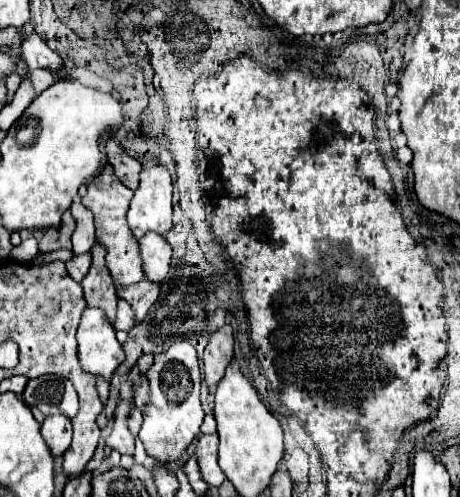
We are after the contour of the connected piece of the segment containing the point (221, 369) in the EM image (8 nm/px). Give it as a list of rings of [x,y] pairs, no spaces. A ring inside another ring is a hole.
[[[231,325],[219,327],[211,333],[203,353],[203,373],[209,387],[217,385],[225,373],[225,367],[233,359],[233,329]]]

